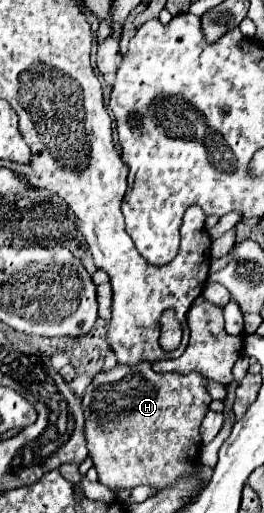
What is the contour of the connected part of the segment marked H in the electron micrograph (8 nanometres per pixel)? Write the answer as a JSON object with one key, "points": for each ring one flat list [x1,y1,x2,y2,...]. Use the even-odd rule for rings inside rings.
{"points":[[149,361,137,365,115,365,109,371,97,373,85,391,83,409,85,439,93,465,99,473,99,481,109,489,133,489,137,485,151,485,163,489,175,483,175,479,183,477,183,473,197,473,203,481,207,481,213,469,203,467,197,459,201,447,199,427,211,403,211,395,205,385,207,377,201,373,155,373]]}

